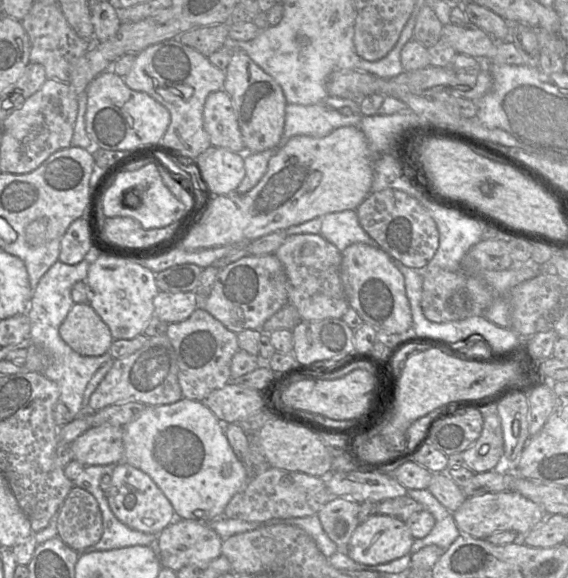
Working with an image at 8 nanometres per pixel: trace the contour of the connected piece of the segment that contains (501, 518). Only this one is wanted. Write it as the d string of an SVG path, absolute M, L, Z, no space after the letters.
M509 490L467 497L452 515L461 534L486 539L497 531L513 531L523 536L550 514L520 493Z

